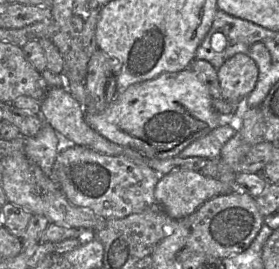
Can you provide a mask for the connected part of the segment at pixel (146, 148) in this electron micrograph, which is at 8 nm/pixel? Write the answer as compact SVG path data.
M190 69L167 72L129 86L117 93L100 113L87 113L83 82L70 82L67 90L84 107L85 122L107 140L140 151L146 158L167 159L179 155L193 141L210 133L222 123L213 108L207 87Z

